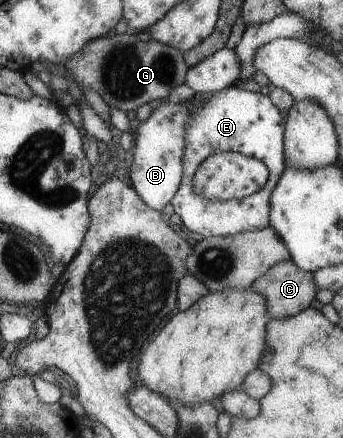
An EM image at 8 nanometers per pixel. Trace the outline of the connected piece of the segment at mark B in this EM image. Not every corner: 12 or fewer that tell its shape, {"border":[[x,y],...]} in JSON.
{"border":[[191,100],[132,132],[127,181],[161,212],[179,189]]}

